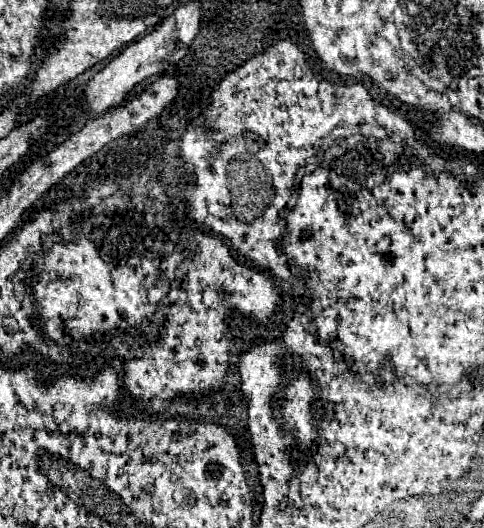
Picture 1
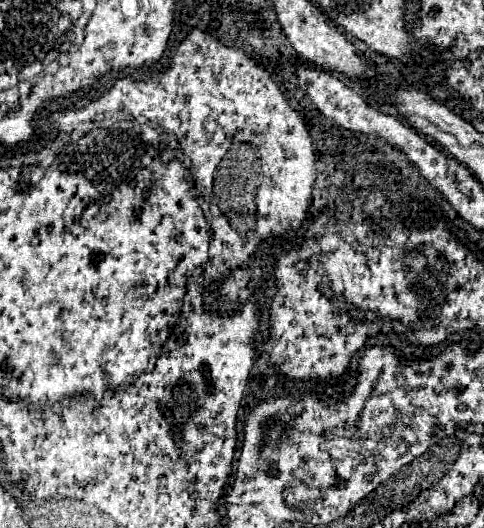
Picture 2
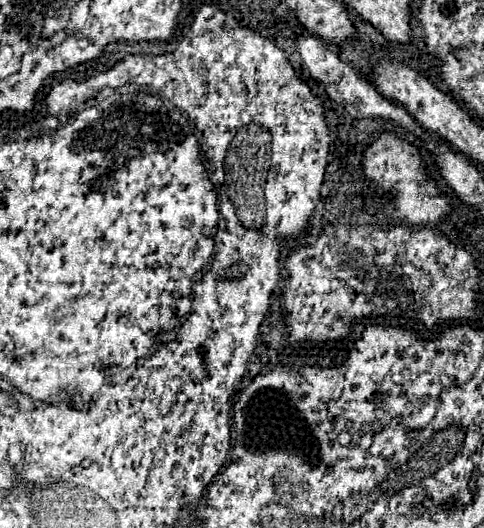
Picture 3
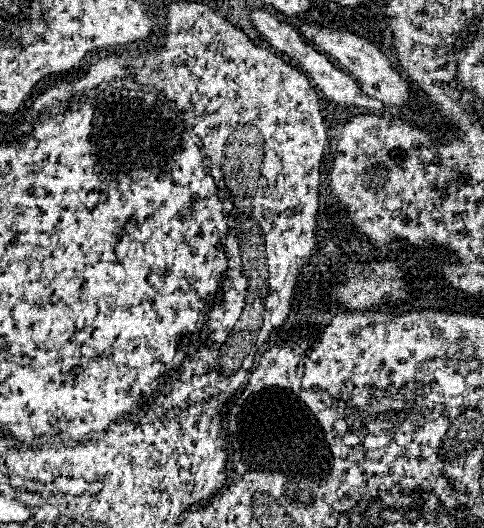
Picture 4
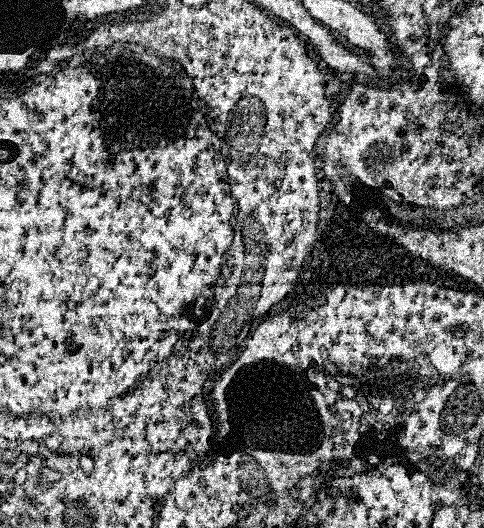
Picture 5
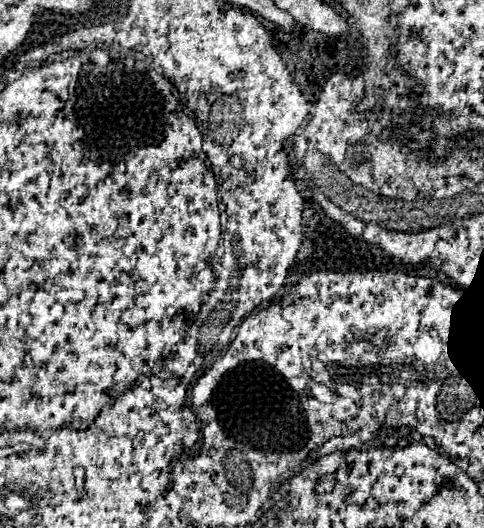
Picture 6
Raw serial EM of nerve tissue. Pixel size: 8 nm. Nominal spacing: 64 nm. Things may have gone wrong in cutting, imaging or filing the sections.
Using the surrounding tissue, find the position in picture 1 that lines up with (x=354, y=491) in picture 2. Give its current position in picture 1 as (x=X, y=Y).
(x=129, y=491)

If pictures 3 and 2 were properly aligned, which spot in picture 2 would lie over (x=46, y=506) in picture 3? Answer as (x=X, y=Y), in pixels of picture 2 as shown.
(x=55, y=527)

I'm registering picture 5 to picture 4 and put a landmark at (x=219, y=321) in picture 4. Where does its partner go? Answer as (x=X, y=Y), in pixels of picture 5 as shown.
(x=216, y=295)

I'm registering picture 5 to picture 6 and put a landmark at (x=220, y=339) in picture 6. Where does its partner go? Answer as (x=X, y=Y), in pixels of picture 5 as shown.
(x=235, y=336)

